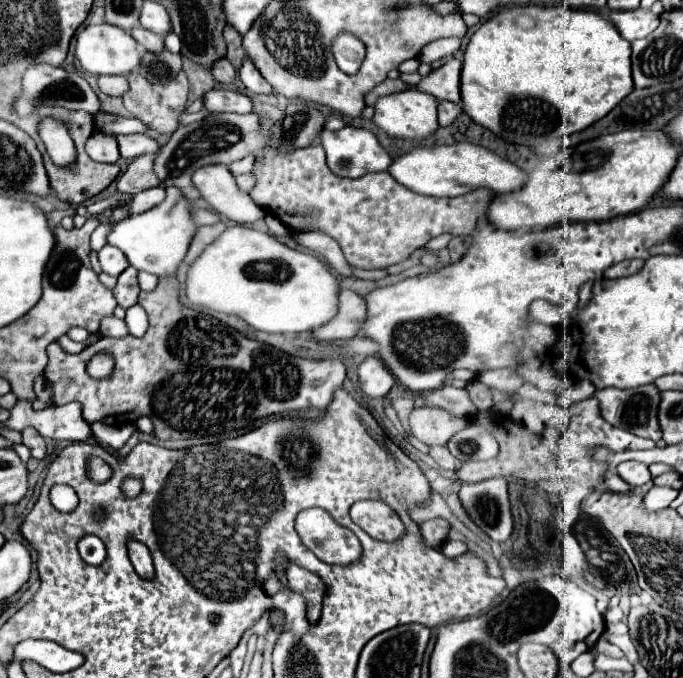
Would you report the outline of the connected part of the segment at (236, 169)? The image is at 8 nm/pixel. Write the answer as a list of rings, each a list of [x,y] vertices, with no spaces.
[[[250,154],[250,156],[234,162],[234,164],[228,166],[228,168],[230,168],[230,172],[232,172],[234,176],[240,176],[240,174],[248,174],[248,172],[252,170],[252,164],[254,164],[254,156]]]

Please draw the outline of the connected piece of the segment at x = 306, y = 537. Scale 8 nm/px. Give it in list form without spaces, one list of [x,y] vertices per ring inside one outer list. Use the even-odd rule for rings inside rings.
[[[308,508],[296,518],[296,532],[300,540],[326,564],[348,566],[362,556],[362,544],[350,530],[338,526],[324,510]],[[320,540],[320,546],[314,542]]]

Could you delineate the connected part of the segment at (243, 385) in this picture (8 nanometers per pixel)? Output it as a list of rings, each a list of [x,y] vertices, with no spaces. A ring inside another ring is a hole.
[[[162,276],[158,278],[158,284],[152,292],[140,292],[140,306],[146,310],[150,320],[150,326],[144,338],[102,336],[98,342],[84,348],[80,354],[68,354],[60,348],[58,342],[52,342],[48,346],[48,364],[44,368],[44,376],[54,382],[56,404],[68,404],[74,400],[80,402],[84,406],[84,420],[88,424],[102,422],[108,416],[126,416],[126,414],[150,416],[156,438],[184,440],[184,438],[190,438],[190,434],[194,438],[194,436],[206,436],[206,434],[218,436],[218,434],[230,434],[230,432],[244,432],[268,416],[286,416],[286,414],[298,414],[306,410],[324,412],[334,398],[334,392],[344,384],[346,368],[340,360],[316,362],[316,360],[294,358],[284,354],[282,350],[244,338],[238,330],[218,322],[216,318],[206,316],[192,308],[184,308],[178,300],[178,292],[180,292],[180,284],[176,276]],[[102,350],[114,356],[116,368],[110,378],[94,380],[86,374],[86,362],[92,358],[92,354],[98,354]],[[162,392],[166,392],[166,398],[170,398],[162,406],[162,408],[168,406],[168,410],[164,412],[162,408],[156,406],[158,396],[162,396]]]

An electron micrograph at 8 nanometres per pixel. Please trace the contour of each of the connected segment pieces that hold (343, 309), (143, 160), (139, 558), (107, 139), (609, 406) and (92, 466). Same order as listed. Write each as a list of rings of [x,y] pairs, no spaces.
[[[340,290],[338,292],[338,314],[316,328],[312,336],[316,340],[342,340],[358,336],[358,326],[362,324],[366,316],[366,304],[364,298],[354,294],[352,290]]]
[[[158,152],[154,154],[142,154],[136,160],[130,162],[128,170],[124,172],[124,176],[118,180],[120,190],[126,192],[142,192],[146,188],[154,188],[160,184],[160,180],[154,174],[154,160],[156,160]]]
[[[132,544],[132,548],[134,548],[134,550],[128,550],[128,552],[130,552],[132,566],[136,568],[136,572],[138,572],[142,578],[152,578],[152,576],[154,576],[154,564],[152,564],[150,550],[148,550],[144,544]]]
[[[94,132],[88,142],[86,142],[86,152],[92,160],[96,162],[108,162],[108,164],[114,164],[120,154],[118,154],[118,144],[116,144],[116,138],[114,136],[104,136],[100,132]]]
[[[644,384],[632,390],[618,390],[618,388],[602,388],[594,394],[594,398],[598,398],[600,402],[600,410],[602,416],[628,432],[634,432],[642,438],[650,438],[654,442],[658,442],[662,438],[662,428],[660,428],[660,420],[658,420],[658,408],[660,408],[660,390],[654,384]]]
[[[88,458],[86,472],[88,472],[88,478],[92,482],[102,482],[102,478],[110,478],[112,476],[112,468],[102,458]]]

